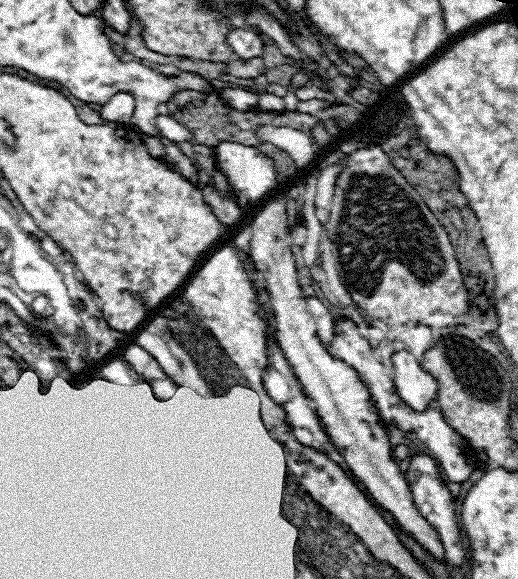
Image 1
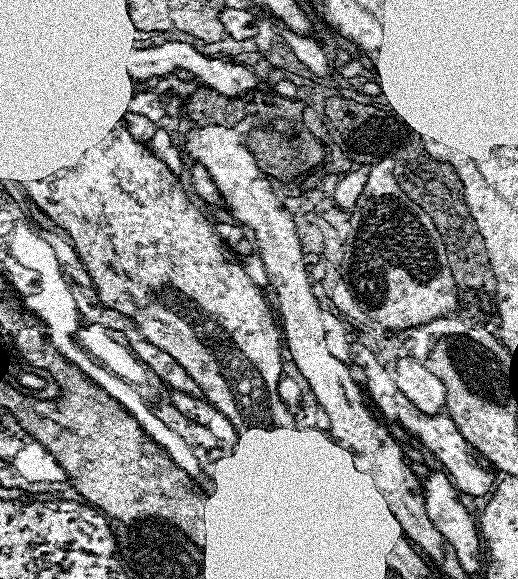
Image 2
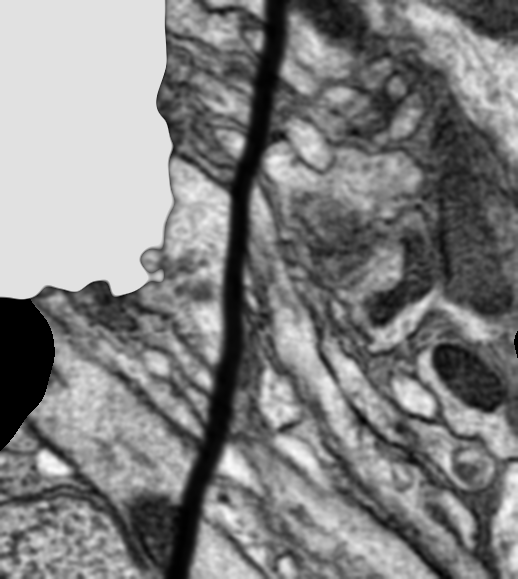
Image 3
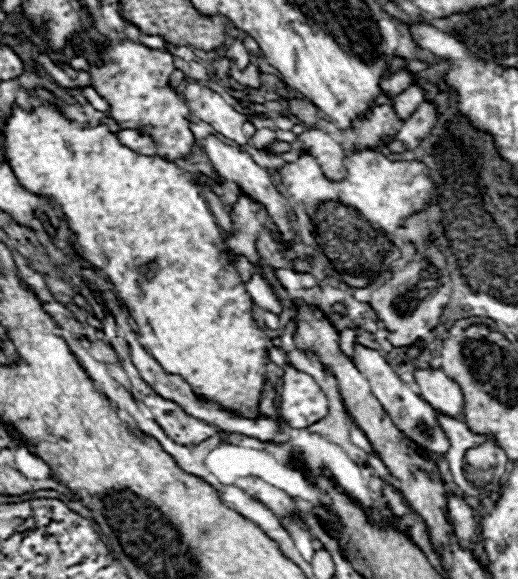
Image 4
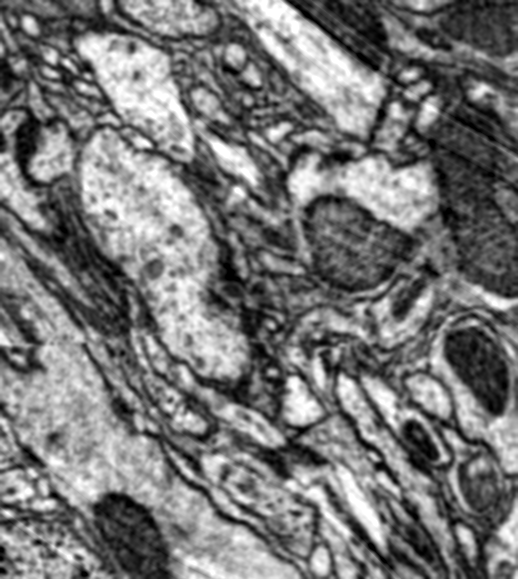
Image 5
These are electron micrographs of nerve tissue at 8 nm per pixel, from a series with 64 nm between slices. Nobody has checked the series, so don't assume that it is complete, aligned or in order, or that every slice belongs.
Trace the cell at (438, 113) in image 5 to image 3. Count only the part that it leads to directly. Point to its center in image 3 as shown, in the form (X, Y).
(406, 116)

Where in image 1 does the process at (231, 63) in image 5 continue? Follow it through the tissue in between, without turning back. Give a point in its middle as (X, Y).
(247, 44)

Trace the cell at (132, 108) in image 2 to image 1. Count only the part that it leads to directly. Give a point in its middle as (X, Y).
(175, 132)

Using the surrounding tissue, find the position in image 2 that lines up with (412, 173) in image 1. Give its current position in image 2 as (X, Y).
(415, 187)

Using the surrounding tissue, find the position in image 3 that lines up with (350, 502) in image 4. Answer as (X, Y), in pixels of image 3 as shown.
(322, 508)

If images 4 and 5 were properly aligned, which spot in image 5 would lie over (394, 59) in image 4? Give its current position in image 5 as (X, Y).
(390, 55)

